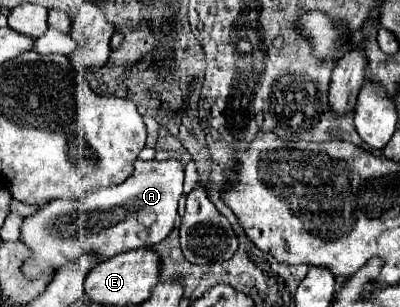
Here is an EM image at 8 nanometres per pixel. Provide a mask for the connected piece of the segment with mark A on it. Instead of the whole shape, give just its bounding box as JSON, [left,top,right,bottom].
[20,158,184,278]

